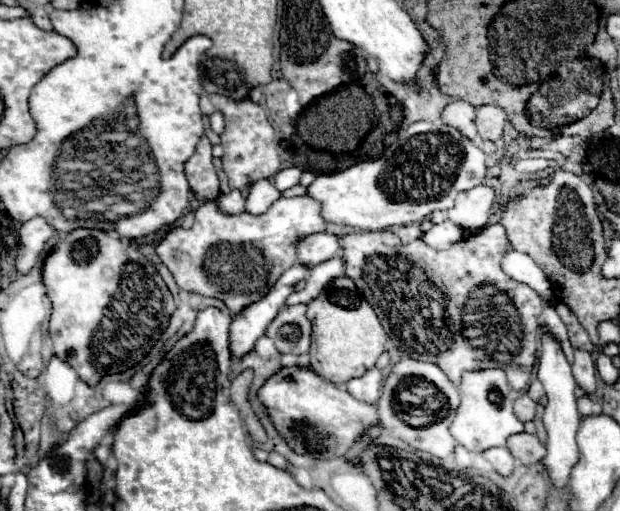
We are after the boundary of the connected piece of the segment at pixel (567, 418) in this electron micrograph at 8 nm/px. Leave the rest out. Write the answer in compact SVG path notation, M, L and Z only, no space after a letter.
M543 326L543 336L541 336L541 358L539 358L539 368L537 368L537 376L547 392L549 404L545 406L545 414L543 414L543 424L545 430L549 434L547 440L547 456L543 458L543 464L549 472L551 482L557 488L567 486L569 482L569 472L573 468L573 464L579 460L579 450L577 450L577 442L575 442L575 434L579 428L579 412L577 412L577 400L575 400L575 378L571 374L571 366L561 350L561 344L555 340L555 336L549 332L547 326Z

